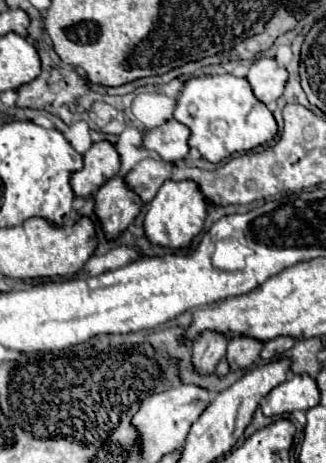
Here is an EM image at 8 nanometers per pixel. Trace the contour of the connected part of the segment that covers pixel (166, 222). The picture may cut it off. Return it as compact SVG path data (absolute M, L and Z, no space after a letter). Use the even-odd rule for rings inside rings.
M167 180L159 188L159 192L151 200L151 204L147 206L143 230L145 230L147 240L155 246L173 248L173 250L187 248L191 244L191 240L203 230L205 216L207 216L207 202L205 202L203 194L199 194L199 188L195 186L195 182L187 182L187 180L171 182L171 180Z

